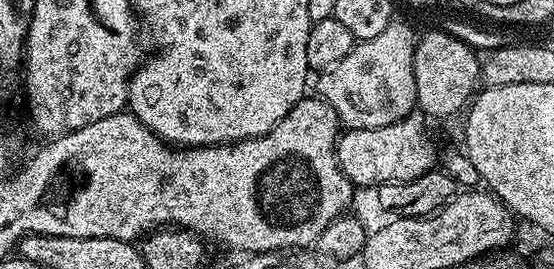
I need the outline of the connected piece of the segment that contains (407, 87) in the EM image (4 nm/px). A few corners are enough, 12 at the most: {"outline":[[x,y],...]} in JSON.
{"outline":[[393,19],[319,73],[345,129],[416,108],[418,32]]}

